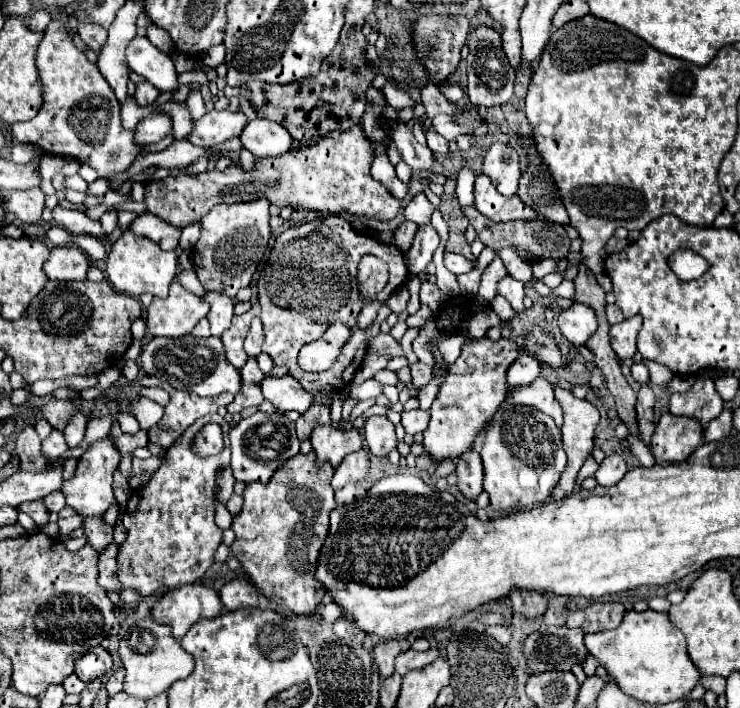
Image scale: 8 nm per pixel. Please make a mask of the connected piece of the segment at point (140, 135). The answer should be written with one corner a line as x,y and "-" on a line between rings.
150,114
146,118
142,118
136,126
136,136
134,142
138,146
144,144
156,144
162,138
166,138
172,132
172,120
168,114

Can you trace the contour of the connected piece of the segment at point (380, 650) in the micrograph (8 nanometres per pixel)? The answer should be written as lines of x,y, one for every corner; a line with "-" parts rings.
386,640
386,642
380,642
380,644
374,646
372,658
374,658
374,662
378,664
382,678
394,674
394,658
396,658
400,652
408,650
408,648
410,648
408,640

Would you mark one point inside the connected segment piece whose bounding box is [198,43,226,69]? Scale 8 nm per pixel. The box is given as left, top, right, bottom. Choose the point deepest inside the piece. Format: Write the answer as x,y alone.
216,55

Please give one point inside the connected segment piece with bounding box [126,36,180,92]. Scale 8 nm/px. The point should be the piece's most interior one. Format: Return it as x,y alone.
145,59

